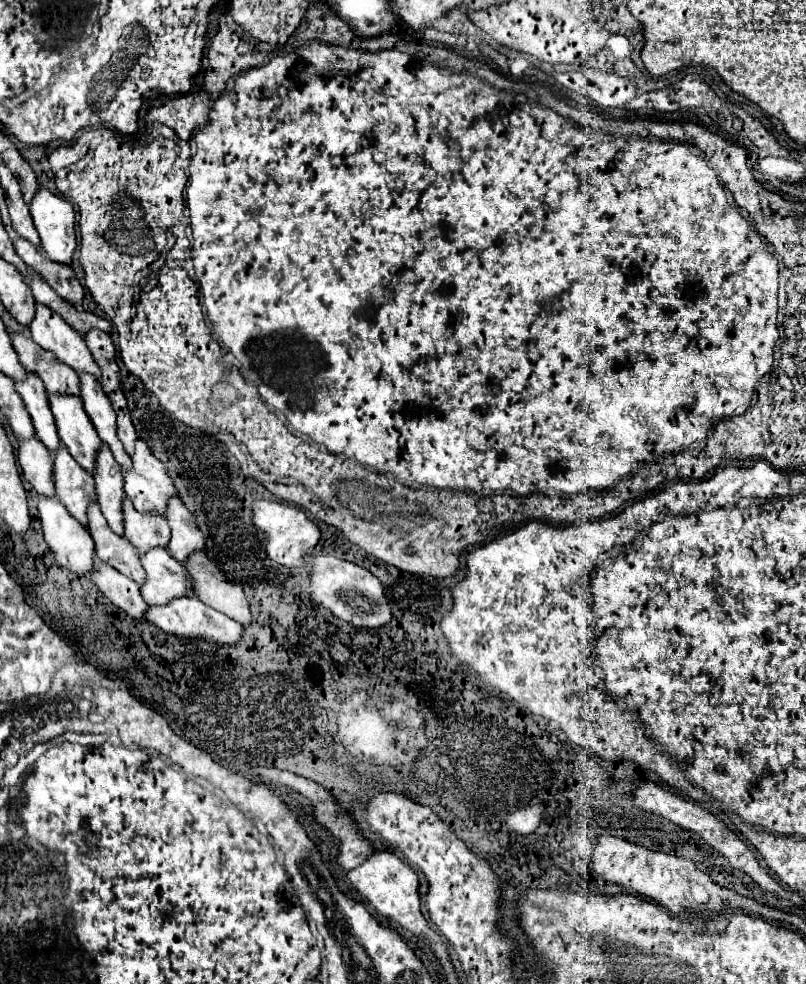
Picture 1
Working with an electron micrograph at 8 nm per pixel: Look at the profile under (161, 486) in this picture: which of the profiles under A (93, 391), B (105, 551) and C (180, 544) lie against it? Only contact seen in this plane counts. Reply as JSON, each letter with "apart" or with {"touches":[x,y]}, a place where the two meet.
{"A":{"touches":[131,465]},"B":"apart","C":{"touches":[168,504]}}

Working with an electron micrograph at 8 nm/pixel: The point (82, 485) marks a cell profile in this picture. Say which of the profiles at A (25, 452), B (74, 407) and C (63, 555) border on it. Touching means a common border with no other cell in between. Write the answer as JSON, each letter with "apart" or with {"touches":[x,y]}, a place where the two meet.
{"A":{"touches":[53,476]},"B":{"touches":[76,460]},"C":{"touches":[70,514]}}

